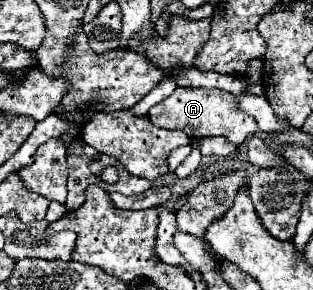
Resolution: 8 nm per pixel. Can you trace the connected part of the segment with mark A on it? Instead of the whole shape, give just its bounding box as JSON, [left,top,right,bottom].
[149,87,259,147]

